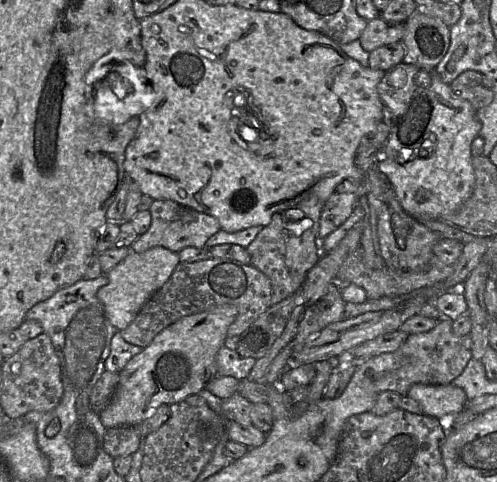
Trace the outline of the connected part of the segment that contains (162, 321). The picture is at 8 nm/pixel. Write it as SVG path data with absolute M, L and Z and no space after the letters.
M210 258L197 262L180 262L169 280L142 307L136 318L120 333L128 343L147 347L165 328L179 319L214 307L230 304L238 309L227 337L239 337L271 306L270 279L252 265L228 258Z

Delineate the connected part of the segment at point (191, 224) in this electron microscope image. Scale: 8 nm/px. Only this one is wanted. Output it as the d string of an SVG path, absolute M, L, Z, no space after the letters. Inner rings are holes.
M154 200L149 211L151 213L151 225L131 245L131 252L142 253L157 246L176 253L187 247L203 248L208 239L221 230L220 223L215 217L183 206L173 200Z

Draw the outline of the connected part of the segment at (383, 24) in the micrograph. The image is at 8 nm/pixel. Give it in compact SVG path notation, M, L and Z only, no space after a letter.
M381 16L367 21L359 40L364 50L371 52L381 46L401 42L405 23L388 23Z

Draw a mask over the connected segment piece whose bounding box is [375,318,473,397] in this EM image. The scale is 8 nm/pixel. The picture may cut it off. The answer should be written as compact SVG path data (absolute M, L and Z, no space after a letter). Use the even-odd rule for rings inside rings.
M441 318L428 332L409 335L398 353L402 359L399 368L383 374L375 384L379 393L390 391L406 396L414 384L446 385L450 384L465 369L472 359L472 339L470 335L457 336L452 330L452 320Z

